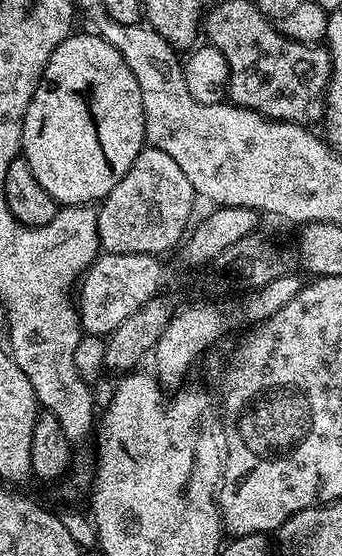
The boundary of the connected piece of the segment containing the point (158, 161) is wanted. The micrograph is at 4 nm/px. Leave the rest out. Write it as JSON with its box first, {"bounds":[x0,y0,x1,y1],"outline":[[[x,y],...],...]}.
{"bounds":[97,145,196,256],"outline":[[[149,145],[143,146],[136,161],[132,161],[132,169],[124,173],[112,193],[108,193],[97,208],[99,248],[107,255],[161,256],[162,251],[183,238],[191,222],[194,202],[196,196],[192,181],[184,177],[180,165],[176,165],[168,153]]]}

